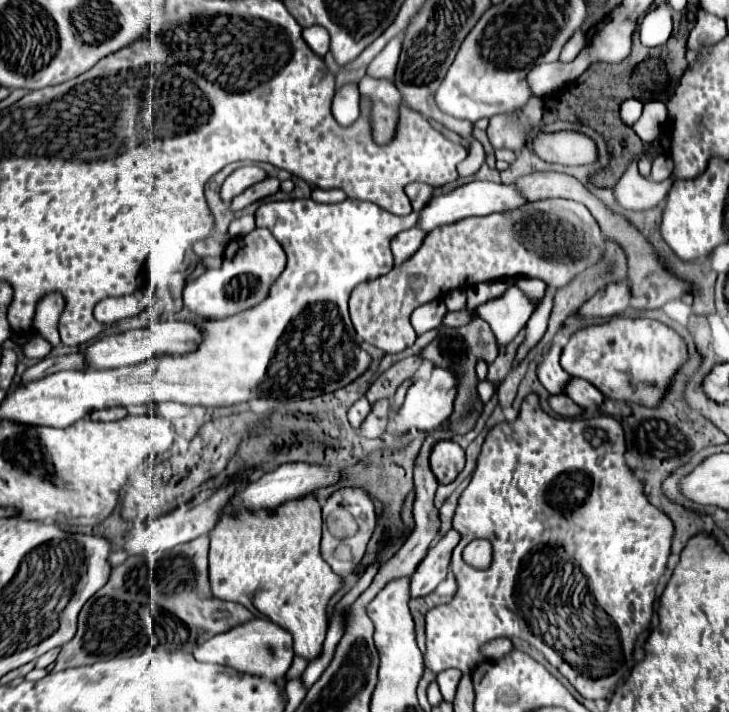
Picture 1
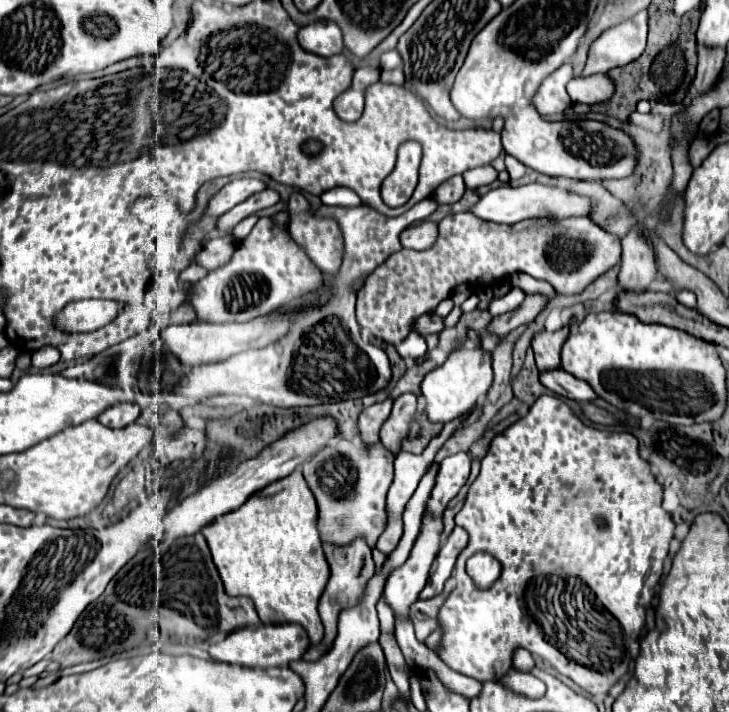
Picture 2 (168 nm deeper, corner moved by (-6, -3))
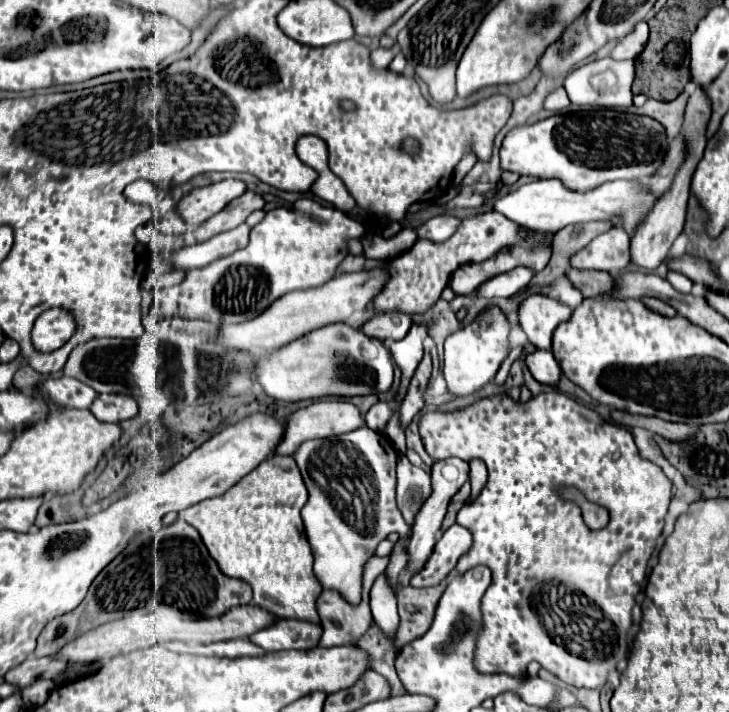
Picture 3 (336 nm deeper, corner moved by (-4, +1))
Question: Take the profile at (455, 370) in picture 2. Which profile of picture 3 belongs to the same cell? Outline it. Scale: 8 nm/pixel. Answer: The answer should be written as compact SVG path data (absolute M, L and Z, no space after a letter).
M490 308L486 314L476 318L472 324L464 326L462 330L446 338L442 372L444 372L450 394L454 396L474 394L496 376L502 360L506 358L508 332L510 332L510 326L504 314L498 308Z

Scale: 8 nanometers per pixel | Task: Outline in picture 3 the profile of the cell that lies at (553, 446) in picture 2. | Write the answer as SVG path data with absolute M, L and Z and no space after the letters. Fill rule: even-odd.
M556 390L554 392L542 392L534 398L530 398L530 402L526 402L526 404L514 402L508 396L502 396L502 398L492 396L492 398L484 398L484 400L476 402L474 406L468 406L466 410L458 410L458 412L450 412L450 414L428 412L420 418L420 436L422 436L422 442L426 446L426 452L434 460L442 460L442 458L450 458L450 456L458 456L462 460L482 458L486 468L488 468L488 482L484 484L482 492L478 494L478 498L474 498L472 502L462 506L458 516L456 516L458 522L464 528L468 528L472 532L472 538L474 538L472 548L458 560L456 572L460 574L462 570L468 570L476 564L486 564L492 570L492 584L482 598L482 630L480 630L480 634L476 634L474 668L480 670L482 674L504 672L504 674L510 674L510 676L522 676L526 672L526 666L532 660L536 660L540 666L544 666L546 670L550 670L562 682L566 682L570 686L582 686L582 688L604 686L606 680L608 680L608 672L614 670L618 666L618 662L628 656L626 634L632 626L632 608L636 604L636 596L640 592L640 586L646 578L646 568L648 568L648 560L654 554L656 538L662 534L662 528L664 528L664 516L668 512L668 504L670 504L670 498L672 498L672 482L664 476L664 472L656 464L652 464L650 460L644 460L638 454L634 438L626 428L604 422L594 410L574 402L570 396L560 394ZM564 486L574 486L576 490L580 490L586 496L586 500L608 508L608 512L610 512L608 526L602 528L600 532L588 530L588 526L582 520L580 506L576 506L576 502L560 496L558 490L562 490Z

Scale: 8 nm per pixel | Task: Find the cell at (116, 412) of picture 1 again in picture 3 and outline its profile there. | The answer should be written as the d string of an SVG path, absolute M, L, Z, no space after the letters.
M100 394L90 406L90 410L100 422L122 422L138 414L138 404L132 396Z

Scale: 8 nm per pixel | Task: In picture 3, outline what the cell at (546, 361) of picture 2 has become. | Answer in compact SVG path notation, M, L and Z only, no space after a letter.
M534 294L522 302L518 314L520 326L524 328L530 344L538 350L550 350L554 330L562 322L570 320L572 310L554 298Z

